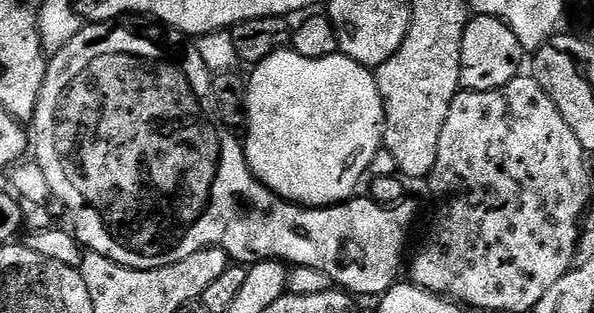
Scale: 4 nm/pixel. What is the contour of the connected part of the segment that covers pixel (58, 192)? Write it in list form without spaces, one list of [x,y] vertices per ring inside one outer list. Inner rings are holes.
[[[125,22],[86,23],[79,34],[75,34],[75,38],[67,42],[67,46],[52,53],[45,65],[43,90],[39,94],[37,109],[31,121],[31,140],[35,145],[35,152],[37,148],[35,161],[42,168],[54,197],[59,202],[61,199],[62,206],[73,215],[72,227],[78,241],[88,251],[103,254],[103,258],[111,258],[111,262],[139,270],[171,266],[183,258],[191,258],[191,254],[204,248],[222,248],[229,255],[230,261],[246,266],[255,265],[261,260],[280,260],[289,266],[315,266],[315,270],[323,270],[323,274],[327,274],[334,285],[358,297],[380,297],[391,285],[398,283],[397,271],[401,268],[405,243],[409,240],[409,227],[413,224],[413,208],[409,202],[386,206],[376,204],[368,198],[350,198],[339,204],[306,206],[284,200],[282,196],[272,192],[253,175],[249,163],[245,161],[242,141],[238,137],[236,140],[229,133],[228,126],[217,117],[215,80],[203,58],[199,58],[196,43],[184,32],[166,30],[161,26],[153,27],[157,28],[128,28]]]

